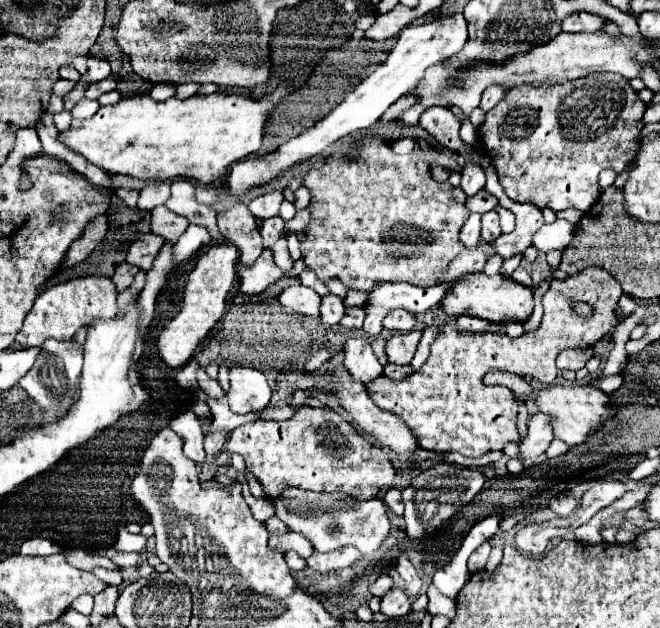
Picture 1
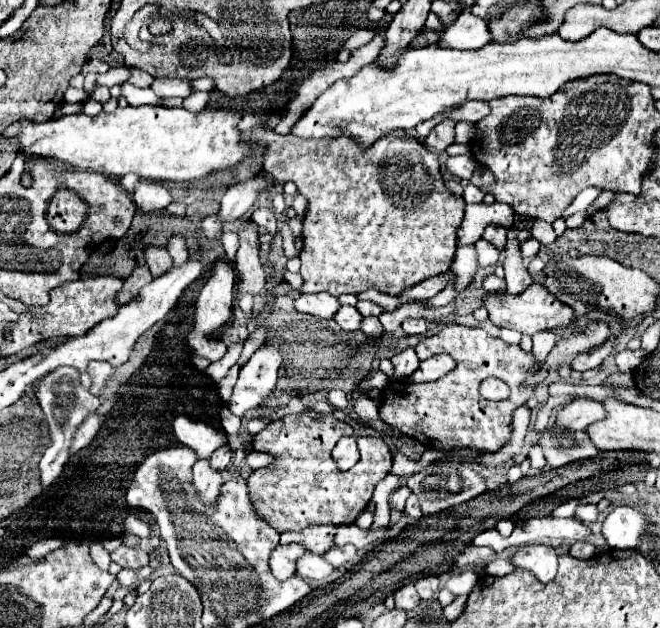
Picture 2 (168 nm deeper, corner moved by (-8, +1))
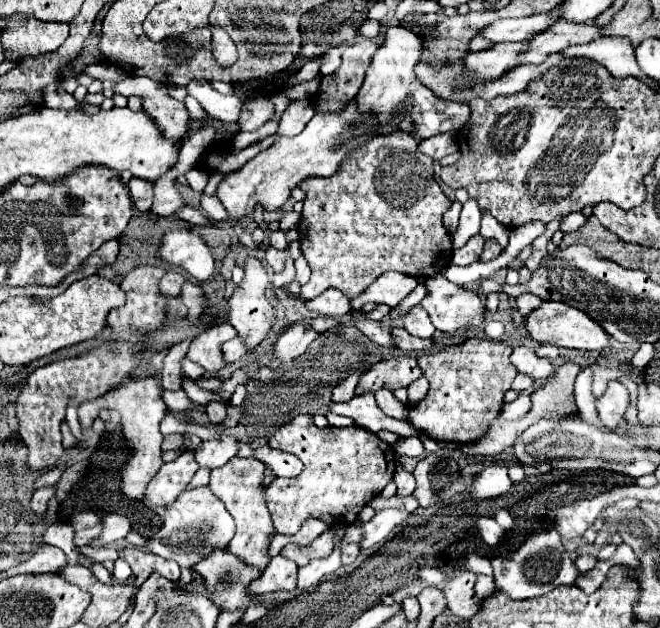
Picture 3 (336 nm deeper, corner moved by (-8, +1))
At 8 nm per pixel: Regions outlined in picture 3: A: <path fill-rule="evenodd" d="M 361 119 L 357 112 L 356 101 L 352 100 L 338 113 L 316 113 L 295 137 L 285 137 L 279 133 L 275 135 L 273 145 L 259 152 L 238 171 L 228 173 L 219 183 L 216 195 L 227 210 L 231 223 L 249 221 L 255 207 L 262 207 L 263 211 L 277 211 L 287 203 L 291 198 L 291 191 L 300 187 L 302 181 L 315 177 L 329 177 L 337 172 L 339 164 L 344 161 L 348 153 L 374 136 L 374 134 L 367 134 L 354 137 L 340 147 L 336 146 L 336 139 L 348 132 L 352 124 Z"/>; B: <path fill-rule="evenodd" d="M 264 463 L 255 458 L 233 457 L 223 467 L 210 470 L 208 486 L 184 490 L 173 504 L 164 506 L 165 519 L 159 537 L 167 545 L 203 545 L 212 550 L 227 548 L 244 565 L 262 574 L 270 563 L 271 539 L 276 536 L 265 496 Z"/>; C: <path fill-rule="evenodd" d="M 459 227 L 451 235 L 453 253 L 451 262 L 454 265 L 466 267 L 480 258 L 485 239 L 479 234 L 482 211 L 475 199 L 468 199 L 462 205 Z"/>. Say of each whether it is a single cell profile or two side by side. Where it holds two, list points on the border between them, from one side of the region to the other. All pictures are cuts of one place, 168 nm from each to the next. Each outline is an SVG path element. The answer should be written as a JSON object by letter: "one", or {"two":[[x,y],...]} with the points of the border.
{"A":"one","B":{"two":[[208,486],[234,520],[235,532],[227,543],[227,547]]},"C":{"two":[[478,234],[474,234],[465,244],[454,250]]}}

